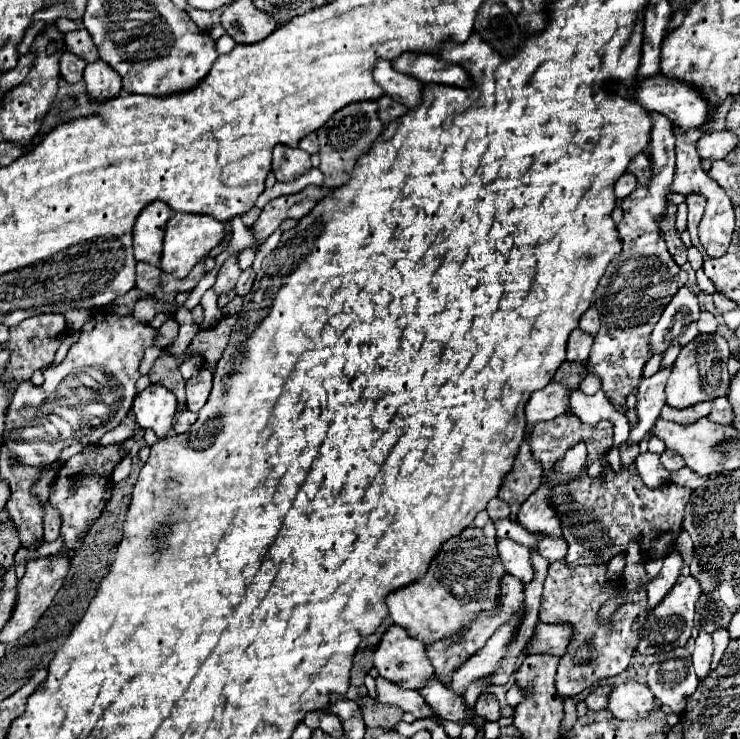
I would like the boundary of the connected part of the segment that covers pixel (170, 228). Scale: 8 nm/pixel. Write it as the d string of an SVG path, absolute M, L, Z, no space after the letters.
M174 213L174 217L166 223L160 269L164 273L170 273L170 275L178 277L178 279L186 277L190 273L190 269L198 263L198 259L202 255L206 255L212 247L216 247L222 241L222 237L224 237L224 223L218 223L214 217Z

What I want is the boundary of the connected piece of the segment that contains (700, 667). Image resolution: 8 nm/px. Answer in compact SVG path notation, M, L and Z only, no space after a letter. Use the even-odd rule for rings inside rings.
M700 631L696 637L696 647L692 653L692 663L696 669L696 675L700 679L704 679L710 673L710 661L712 661L712 635L708 635L706 631Z

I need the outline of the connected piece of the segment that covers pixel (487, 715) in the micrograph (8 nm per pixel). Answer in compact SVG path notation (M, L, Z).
M482 693L482 695L476 699L474 713L480 715L480 717L484 717L486 721L498 721L498 719L500 719L498 699L496 699L492 693Z

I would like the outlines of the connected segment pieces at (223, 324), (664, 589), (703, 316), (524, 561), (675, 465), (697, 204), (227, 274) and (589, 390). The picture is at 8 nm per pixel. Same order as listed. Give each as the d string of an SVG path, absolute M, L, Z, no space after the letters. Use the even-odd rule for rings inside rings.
M234 315L220 319L214 327L210 327L206 331L198 331L188 347L188 353L196 351L206 359L206 363L216 365L216 361L222 357L222 351L228 343L232 325L234 325Z
M674 549L666 559L664 559L664 567L660 571L658 577L654 577L652 581L648 581L646 591L648 591L648 611L654 609L666 595L668 591L674 587L678 575L680 575L680 567L682 567L682 557L680 553Z
M702 311L700 313L700 317L698 317L698 329L700 329L700 333L714 333L716 331L716 317L710 313L710 311Z
M498 539L496 547L498 547L498 557L502 559L504 569L510 575L522 579L522 583L530 583L534 577L532 563L530 563L530 549L518 545L512 539Z
M664 451L662 455L660 455L660 463L664 465L664 469L666 471L678 471L680 467L684 467L684 461L682 461L682 457L680 455L676 455L676 453L670 453L670 451Z
M690 195L686 199L686 203L688 203L688 231L692 237L692 243L698 245L698 223L700 223L700 217L704 213L706 199L702 199L700 195Z
M234 253L234 255L228 257L228 259L224 261L224 265L220 267L218 277L216 277L216 283L214 283L212 289L214 289L218 295L224 293L224 291L232 291L234 285L236 285L236 281L238 281L238 277L240 277L240 267L238 267L238 263L236 263L236 253Z
M586 375L586 379L580 383L580 391L586 395L594 395L596 391L600 391L600 379L594 375Z

